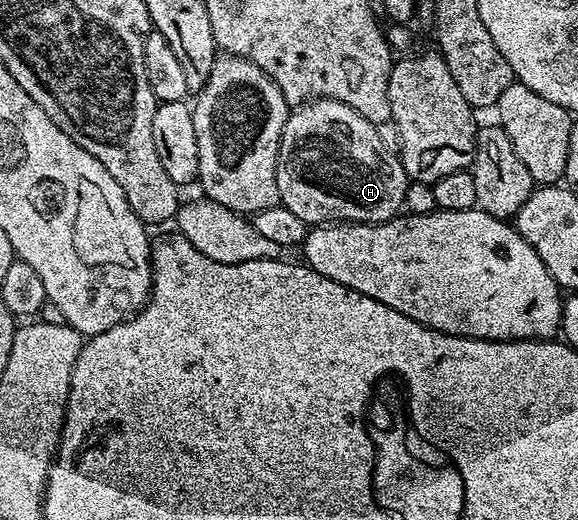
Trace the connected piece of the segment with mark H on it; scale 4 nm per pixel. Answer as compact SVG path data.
M310 100L289 111L278 150L280 203L309 226L329 222L381 224L404 208L409 178L404 163L378 138L378 130L337 100Z

